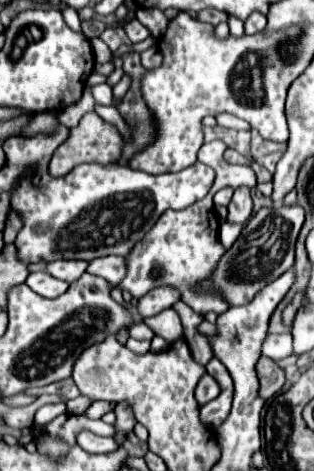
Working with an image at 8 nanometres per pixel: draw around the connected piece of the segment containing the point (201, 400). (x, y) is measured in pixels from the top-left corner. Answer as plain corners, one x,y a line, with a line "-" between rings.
206,373
206,375
200,379
198,387
196,387
196,401
198,401
198,405
206,405
208,401
216,399
218,393
220,393
220,387
218,387
216,379
212,379
212,377

